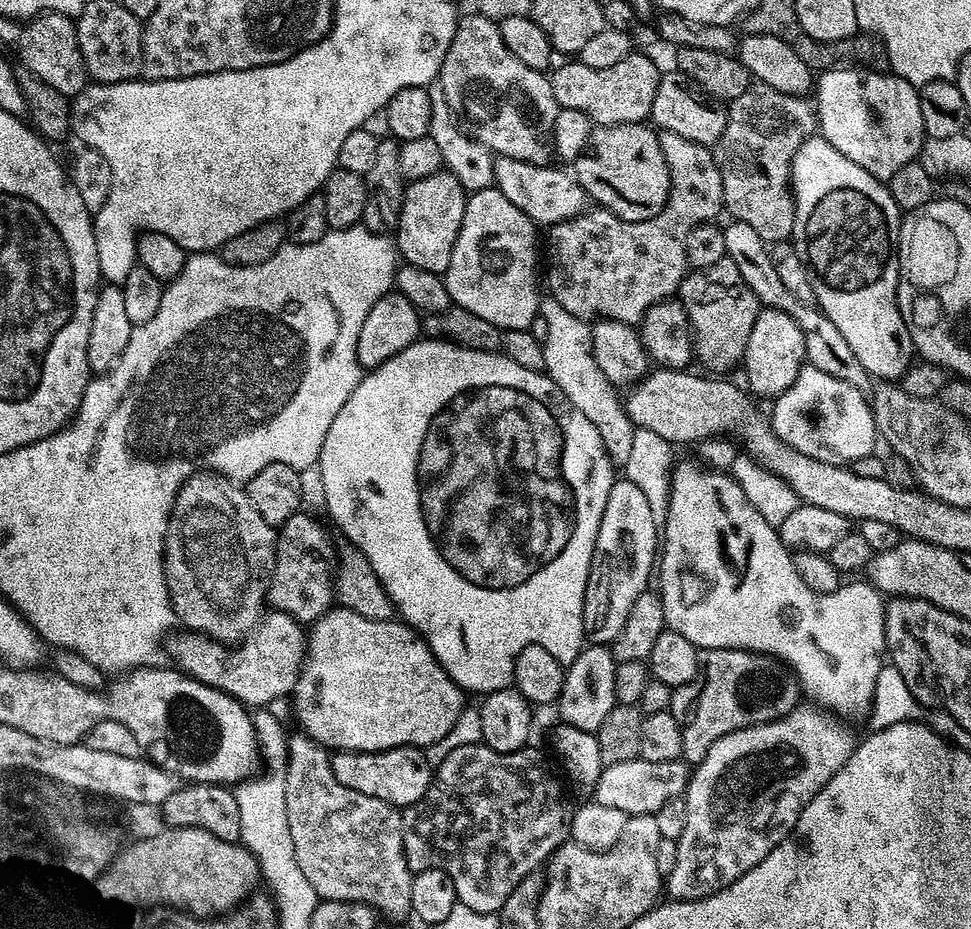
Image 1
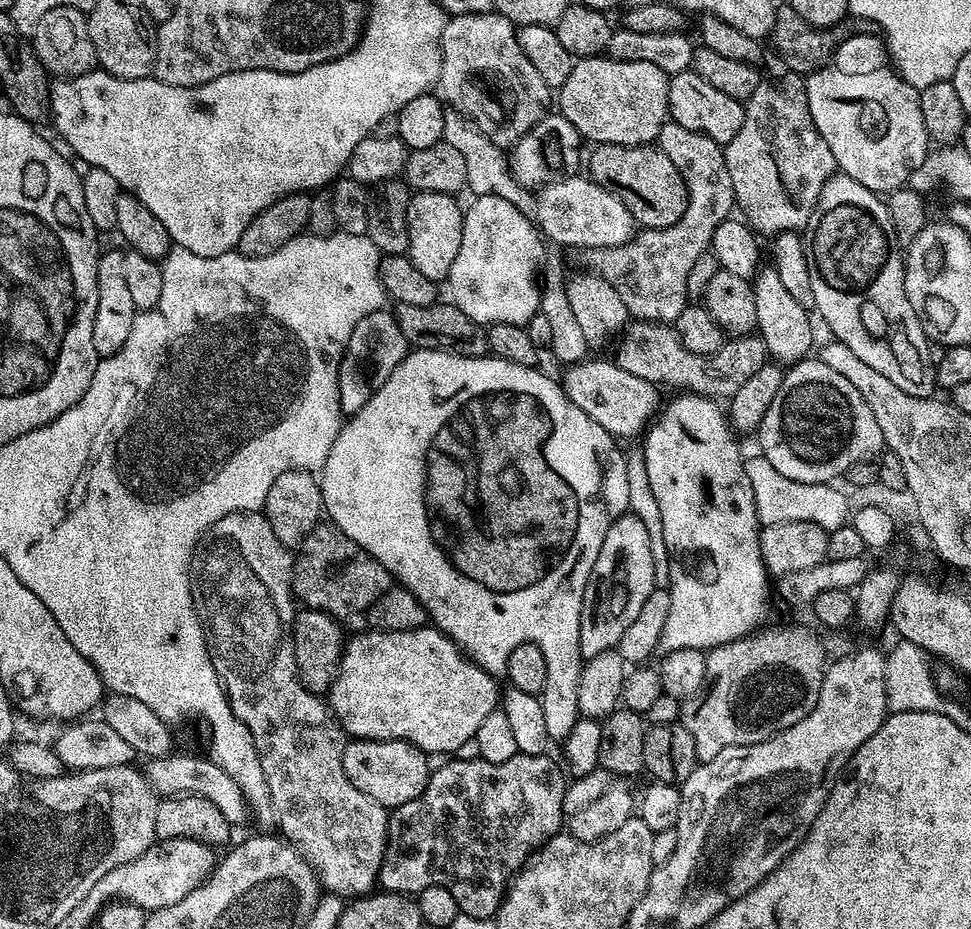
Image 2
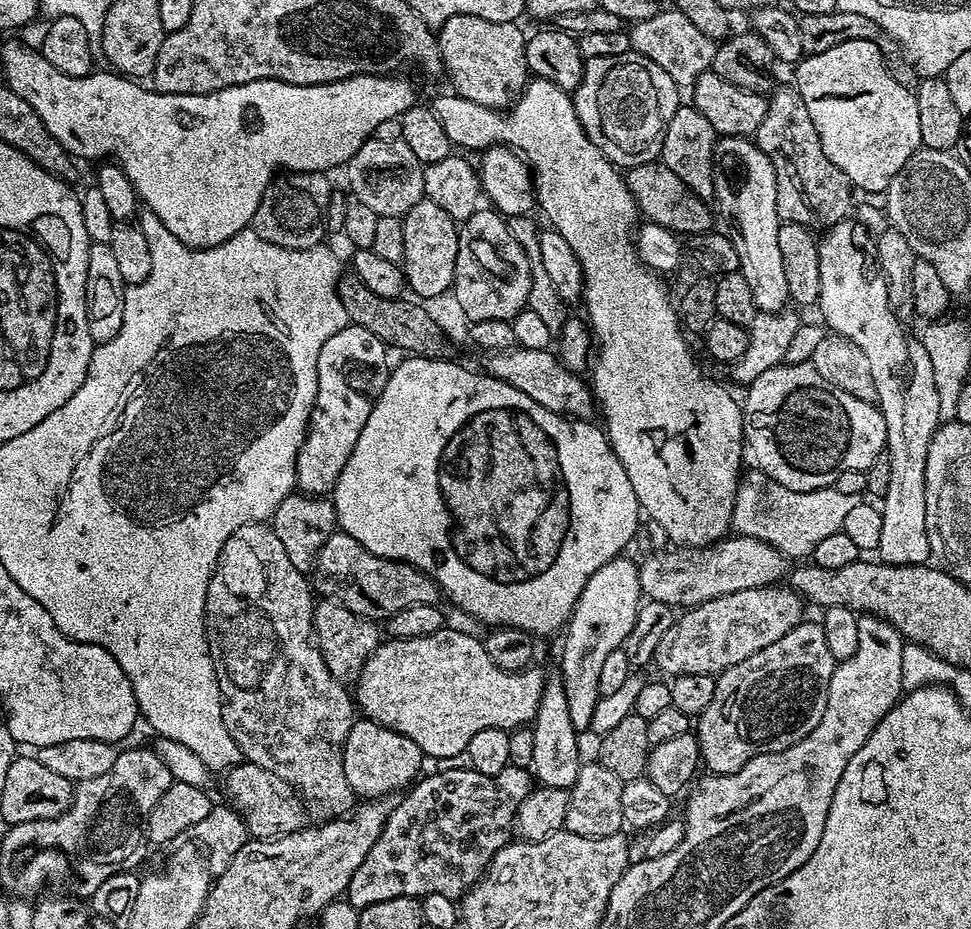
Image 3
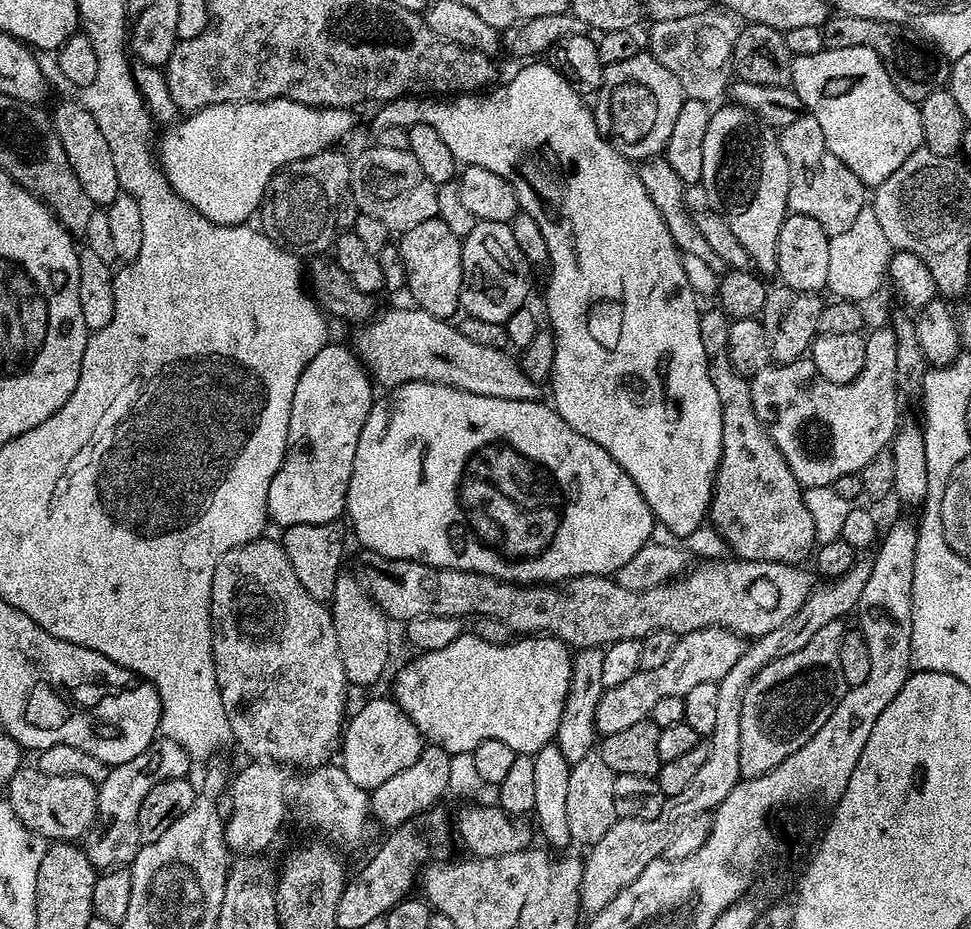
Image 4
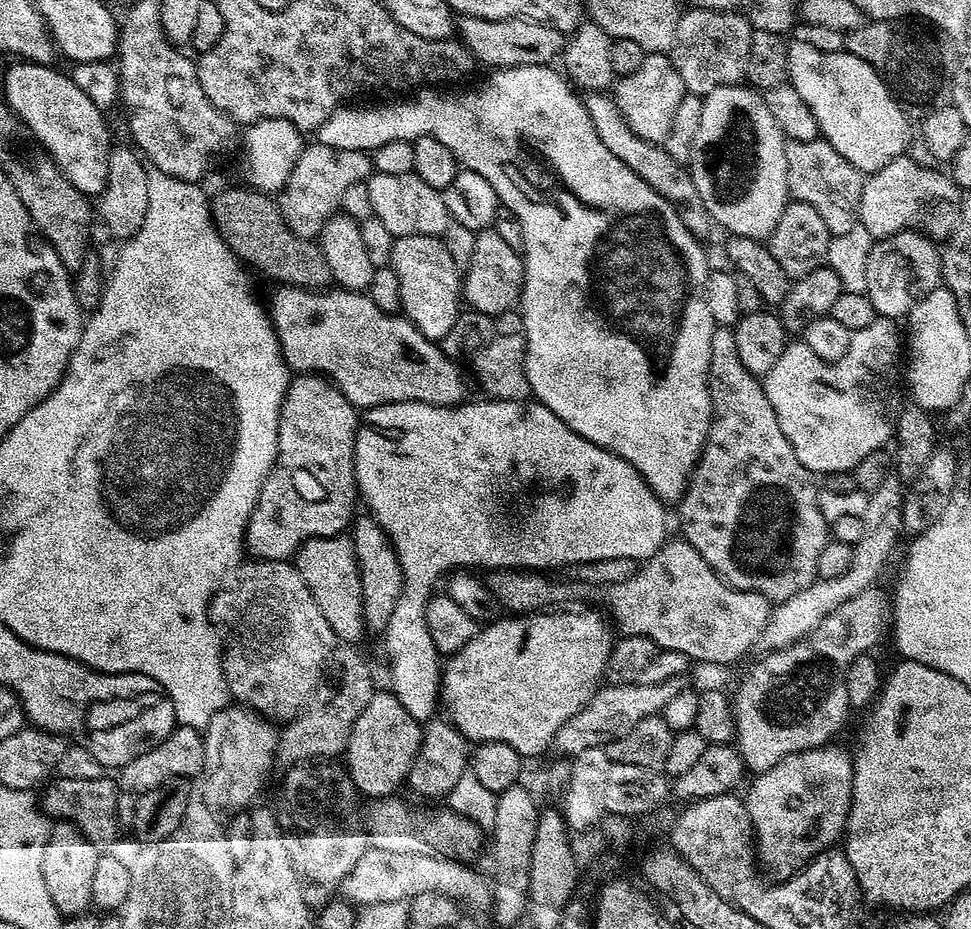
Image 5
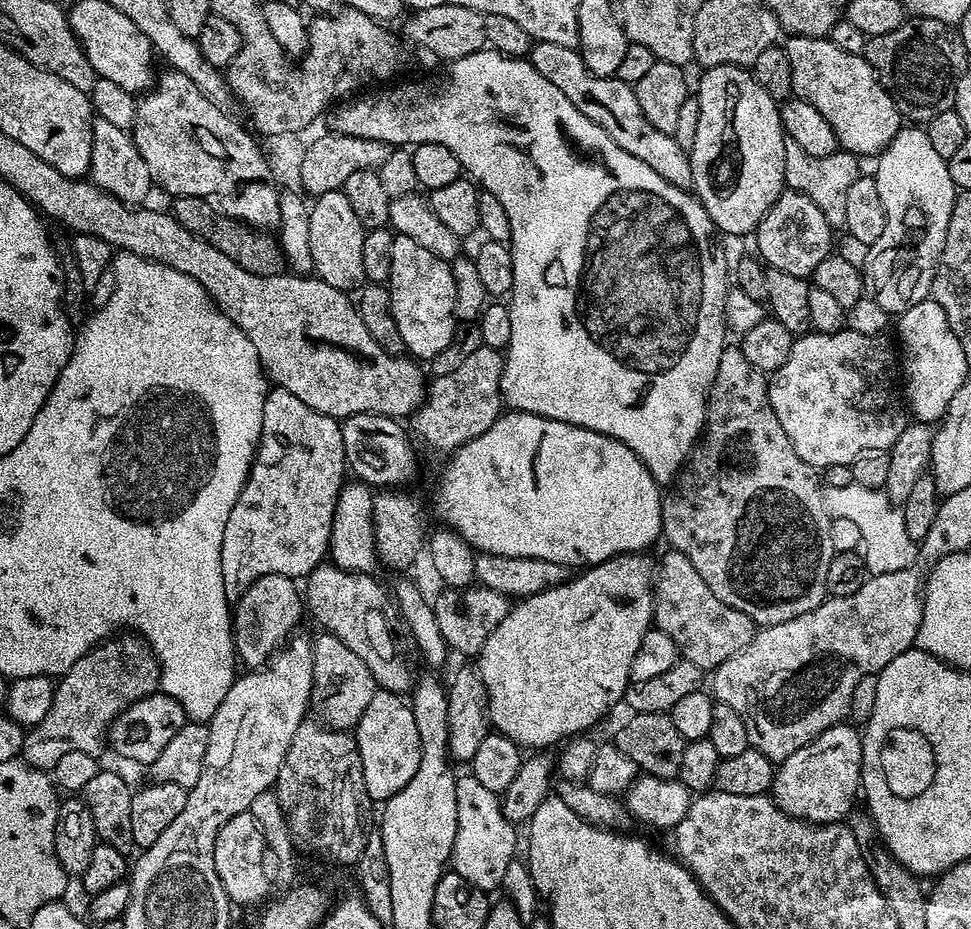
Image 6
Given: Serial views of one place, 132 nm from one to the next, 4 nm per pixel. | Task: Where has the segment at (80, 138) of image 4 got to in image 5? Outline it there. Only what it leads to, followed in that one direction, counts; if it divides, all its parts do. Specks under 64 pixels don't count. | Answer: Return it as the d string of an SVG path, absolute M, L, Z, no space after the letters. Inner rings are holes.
M16 62L4 76L4 96L9 108L32 131L36 142L54 158L66 178L83 196L98 198L108 181L108 163L114 147L108 133L105 113L78 86L71 75L55 72L55 67L31 62Z

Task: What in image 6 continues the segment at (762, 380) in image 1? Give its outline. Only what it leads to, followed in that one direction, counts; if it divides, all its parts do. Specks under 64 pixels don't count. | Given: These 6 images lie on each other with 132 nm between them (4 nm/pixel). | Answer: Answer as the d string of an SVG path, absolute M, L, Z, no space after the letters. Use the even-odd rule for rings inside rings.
M727 64L726 66L714 66L707 69L703 73L704 77L700 80L700 89L695 93L698 98L698 130L694 134L694 146L688 153L690 158L690 170L694 170L694 182L692 188L694 195L699 200L700 205L706 210L706 214L710 214L713 224L723 234L736 234L747 237L749 234L755 233L756 228L762 222L762 218L766 214L766 210L770 210L770 206L774 206L774 202L784 191L786 185L784 183L784 128L780 124L780 109L777 101L770 98L770 94L766 94L766 90L762 90L762 86L758 86L758 82L753 78L751 71L747 67L737 66L735 64Z

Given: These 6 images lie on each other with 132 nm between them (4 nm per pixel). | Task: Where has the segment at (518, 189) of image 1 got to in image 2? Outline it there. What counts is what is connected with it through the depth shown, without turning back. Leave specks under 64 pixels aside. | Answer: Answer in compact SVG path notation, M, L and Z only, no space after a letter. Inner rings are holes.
M587 175L568 176L564 180L548 184L539 189L535 199L535 223L539 231L556 244L565 244L568 248L588 248L587 250L618 248L637 235L638 225L626 206L622 206L622 202L618 202L614 194L592 183Z

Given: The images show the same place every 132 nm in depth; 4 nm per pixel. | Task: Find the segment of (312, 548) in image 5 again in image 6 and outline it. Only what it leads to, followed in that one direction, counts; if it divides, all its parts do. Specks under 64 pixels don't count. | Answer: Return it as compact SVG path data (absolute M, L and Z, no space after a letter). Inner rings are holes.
M333 562L320 564L306 578L306 608L323 631L338 638L338 642L346 642L366 662L366 670L370 670L377 689L408 694L414 687L414 675L408 669L410 644L402 631L401 616L393 597L384 593L375 578L367 572L339 568Z

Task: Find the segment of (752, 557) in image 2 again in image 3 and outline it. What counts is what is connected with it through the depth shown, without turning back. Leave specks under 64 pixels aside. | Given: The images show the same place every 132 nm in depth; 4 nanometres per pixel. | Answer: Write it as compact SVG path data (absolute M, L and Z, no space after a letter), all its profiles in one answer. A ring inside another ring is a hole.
M539 78L529 79L528 85L524 87L524 92L517 98L515 104L507 110L478 106L478 102L470 102L466 98L455 94L447 95L438 97L434 102L431 101L430 107L435 112L438 122L442 122L442 130L446 130L446 134L452 139L453 145L456 145L459 149L462 147L483 150L492 148L495 144L502 144L505 148L511 148L519 152L524 157L529 169L534 173L534 191L539 211L544 211L544 216L548 219L547 223L557 232L560 232L562 238L566 238L566 242L570 242L570 250L574 250L574 254L582 266L582 274L584 275L582 308L588 311L586 320L590 325L596 347L594 363L590 368L590 373L592 372L592 376L590 375L592 395L598 405L598 412L604 415L602 427L608 437L610 446L614 450L614 454L618 454L618 462L622 462L622 466L626 470L626 478L630 478L630 486L634 486L634 494L638 498L641 509L646 513L647 519L649 516L650 519L656 520L657 526L676 543L673 544L676 546L702 549L725 539L732 528L732 507L736 501L736 486L739 484L742 475L740 455L745 455L746 452L744 409L739 399L735 400L718 381L704 376L703 370L696 365L696 360L692 357L691 350L688 349L687 338L689 339L689 337L681 325L678 308L673 297L672 300L668 297L668 292L664 289L663 282L660 281L663 279L653 272L647 264L644 264L640 260L640 255L636 253L634 229L638 224L638 209L636 200L630 194L627 179L622 175L621 169L608 161L598 150L598 146L594 146L594 142L590 142L590 138L578 122L573 97L562 91L558 86L554 86L554 82Z

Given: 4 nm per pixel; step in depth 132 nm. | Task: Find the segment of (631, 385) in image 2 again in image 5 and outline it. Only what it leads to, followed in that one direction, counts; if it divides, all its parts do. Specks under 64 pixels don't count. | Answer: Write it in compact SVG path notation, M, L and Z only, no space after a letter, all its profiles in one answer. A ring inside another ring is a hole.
M287 286L276 289L270 312L274 317L276 335L280 337L280 347L289 365L300 374L323 374L358 410L407 400L451 406L465 399L464 376L459 366L451 360L453 357L437 341L416 328L407 316L383 312L364 292L308 291Z

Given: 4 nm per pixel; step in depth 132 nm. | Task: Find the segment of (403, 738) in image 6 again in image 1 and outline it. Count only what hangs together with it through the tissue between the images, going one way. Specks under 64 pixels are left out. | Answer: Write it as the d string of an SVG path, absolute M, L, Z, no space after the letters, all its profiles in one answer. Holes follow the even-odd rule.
M391 748L385 752L333 751L331 758L334 778L338 778L342 786L350 786L350 790L358 790L358 794L378 798L401 810L423 798L432 785L433 765L419 748Z

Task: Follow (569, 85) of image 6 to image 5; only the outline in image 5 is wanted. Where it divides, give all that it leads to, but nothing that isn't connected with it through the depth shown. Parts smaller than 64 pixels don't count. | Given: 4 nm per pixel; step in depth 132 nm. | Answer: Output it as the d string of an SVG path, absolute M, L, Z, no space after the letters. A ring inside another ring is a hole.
M603 91L588 92L582 103L594 122L598 138L602 138L602 146L606 146L606 150L610 150L618 162L626 162L626 166L637 172L655 192L662 194L662 198L669 200L678 210L678 218L682 218L690 234L697 236L701 242L707 241L707 236L714 229L714 221L702 202L702 194L698 194L698 186L694 186L691 171L685 165L674 162L674 158L670 158L670 154L661 145L651 144L646 138L638 138L638 134L630 130L626 118L622 118L611 95Z

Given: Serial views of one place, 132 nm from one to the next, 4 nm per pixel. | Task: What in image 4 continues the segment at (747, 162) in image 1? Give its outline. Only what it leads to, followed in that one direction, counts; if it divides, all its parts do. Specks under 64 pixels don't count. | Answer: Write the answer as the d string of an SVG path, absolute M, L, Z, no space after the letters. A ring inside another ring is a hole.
M802 114L790 122L790 126L779 129L778 139L790 174L789 213L814 218L814 222L818 222L829 237L849 229L858 212L866 205L866 185L826 146L822 126L818 126L812 116Z

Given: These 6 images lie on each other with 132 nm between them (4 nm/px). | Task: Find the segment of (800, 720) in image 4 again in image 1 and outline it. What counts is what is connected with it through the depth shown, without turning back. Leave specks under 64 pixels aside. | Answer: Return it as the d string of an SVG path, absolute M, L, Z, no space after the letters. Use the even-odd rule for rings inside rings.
M705 648L698 658L696 677L672 694L670 711L682 730L683 759L692 766L700 764L718 738L734 734L734 730L774 722L793 712L801 700L795 675L781 661L741 648Z

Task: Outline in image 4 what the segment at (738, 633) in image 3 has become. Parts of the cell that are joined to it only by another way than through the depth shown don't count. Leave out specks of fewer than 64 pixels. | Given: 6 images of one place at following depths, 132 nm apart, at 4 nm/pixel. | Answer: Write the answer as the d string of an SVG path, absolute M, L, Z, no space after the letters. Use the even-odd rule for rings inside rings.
M703 628L683 633L677 639L674 650L670 650L670 658L666 658L662 666L654 670L640 670L634 674L634 678L626 678L626 682L604 689L596 711L597 733L601 737L618 734L618 730L626 730L634 726L634 722L649 719L660 699L667 696L684 697L693 686L698 686L698 682L720 681L728 670L733 669L745 647L745 637L729 628Z

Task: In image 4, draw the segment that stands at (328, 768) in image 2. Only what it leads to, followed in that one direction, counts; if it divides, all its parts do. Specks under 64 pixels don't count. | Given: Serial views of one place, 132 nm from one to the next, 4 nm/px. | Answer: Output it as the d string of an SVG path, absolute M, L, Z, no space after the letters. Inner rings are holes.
M261 538L251 540L248 544L240 544L234 550L230 550L218 562L218 566L214 570L214 578L212 579L212 653L214 654L214 666L216 667L216 677L218 678L218 686L220 687L220 697L222 698L222 706L226 710L226 718L230 722L230 730L232 731L232 740L240 743L240 748L244 752L249 752L249 757L255 758L260 762L275 762L281 766L293 766L292 764L301 764L304 770L321 767L333 759L334 753L337 751L338 745L342 740L342 733L346 723L346 712L344 716L344 691L350 688L344 667L342 666L342 654L338 654L338 634L334 634L334 622L329 605L322 600L315 600L310 594L306 594L306 586L302 586L302 582L298 582L298 574L294 574L294 566L290 566L290 558L286 558L283 543L276 544L269 538Z

